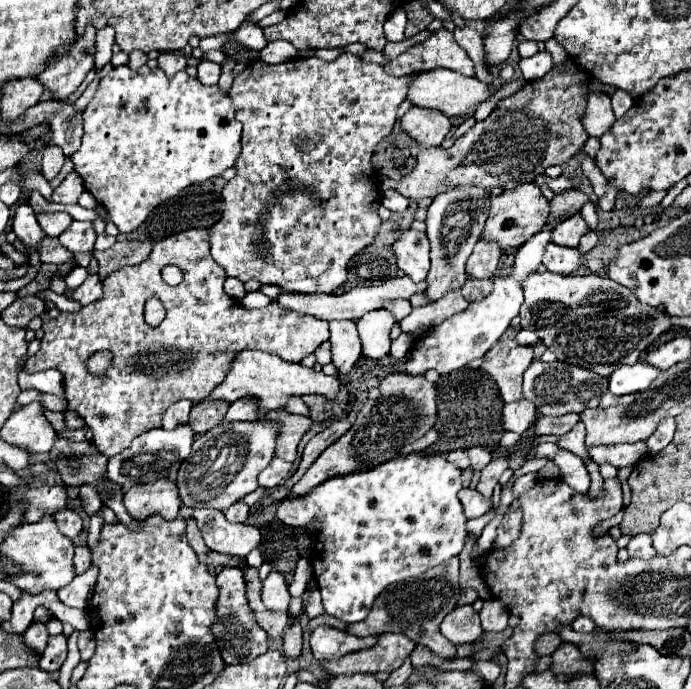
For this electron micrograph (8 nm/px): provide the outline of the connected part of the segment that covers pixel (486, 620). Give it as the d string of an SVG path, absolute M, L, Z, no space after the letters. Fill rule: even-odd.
M490 598L484 602L482 610L480 610L480 620L482 620L482 628L484 632L500 632L508 626L508 610L502 602L498 602L496 598Z

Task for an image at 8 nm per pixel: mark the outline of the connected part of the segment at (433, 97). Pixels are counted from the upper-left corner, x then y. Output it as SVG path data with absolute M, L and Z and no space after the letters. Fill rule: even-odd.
M432 68L432 70L416 74L414 82L408 88L406 100L410 100L412 106L440 110L446 116L464 116L472 108L490 100L490 96L492 96L490 86L476 80L476 78L466 78L466 76L462 76L458 72L452 72L452 70L446 70L446 68Z

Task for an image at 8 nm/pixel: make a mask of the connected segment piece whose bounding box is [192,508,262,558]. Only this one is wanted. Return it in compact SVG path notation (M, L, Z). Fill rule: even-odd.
M200 508L192 516L196 518L206 546L214 552L246 558L254 548L260 546L262 534L256 526L232 524L222 512L212 508Z

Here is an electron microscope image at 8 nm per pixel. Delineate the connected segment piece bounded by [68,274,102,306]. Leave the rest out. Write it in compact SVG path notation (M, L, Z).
M88 274L86 282L84 282L72 296L68 296L68 298L78 300L78 302L84 304L84 306L100 300L100 298L102 298L102 282L100 282L100 278L98 278L96 274Z

